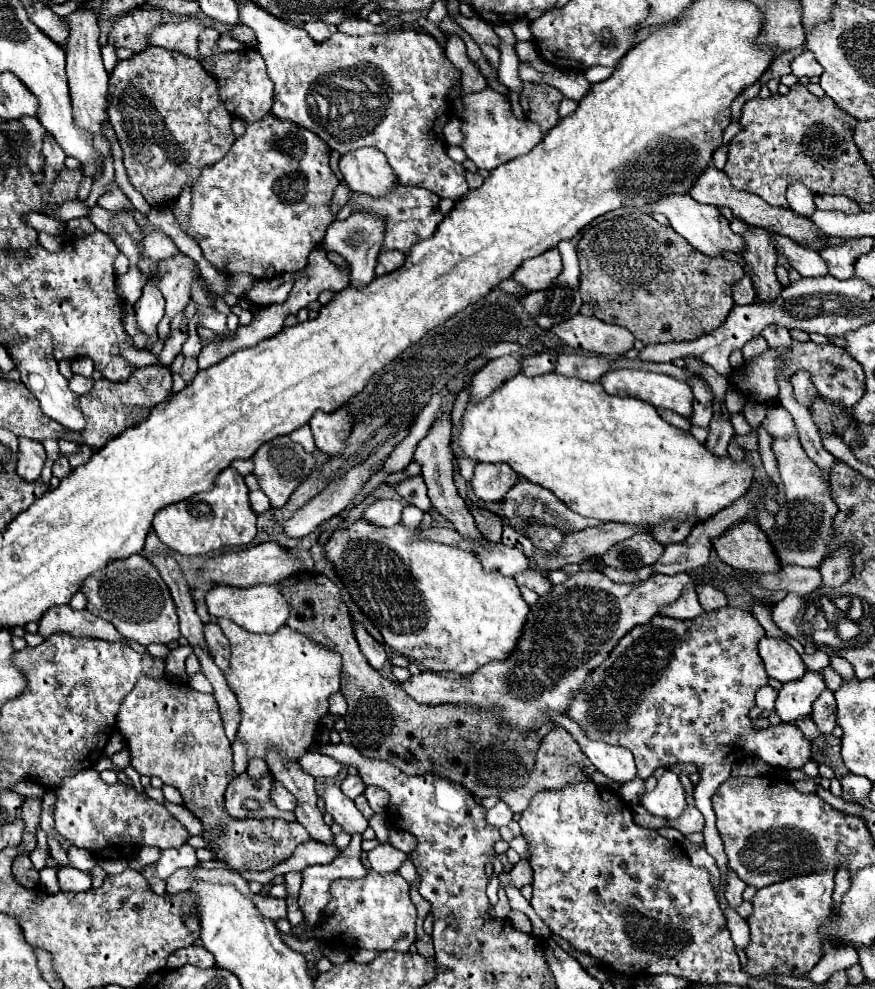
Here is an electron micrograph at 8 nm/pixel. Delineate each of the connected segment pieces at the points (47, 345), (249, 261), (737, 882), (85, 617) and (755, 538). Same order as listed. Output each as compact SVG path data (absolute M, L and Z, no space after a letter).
M44 330L40 332L40 336L34 336L34 338L24 338L24 340L18 338L12 344L8 344L6 350L14 362L14 368L20 372L20 380L24 382L24 386L40 400L42 412L52 420L58 420L68 430L74 430L74 432L82 430L84 416L76 408L76 394L68 388L68 380L58 372L58 362L52 356L50 332Z
M268 114L256 124L246 124L246 134L232 144L222 160L212 168L204 168L198 184L192 188L194 206L190 226L196 232L196 242L204 258L220 272L246 272L258 280L302 270L308 254L322 244L326 228L336 220L330 204L338 180L328 162L328 144L292 122L280 122Z
M730 868L726 872L726 880L728 880L728 884L726 884L726 900L728 900L728 904L732 908L736 908L742 902L742 892L744 892L746 884Z
M68 604L44 612L38 622L38 634L44 638L52 634L68 634L74 638L98 638L126 644L126 638L120 636L120 632L112 624L100 620L98 616L92 616L88 610L74 612Z
M754 522L736 524L720 540L712 542L720 560L732 566L734 570L758 572L758 574L776 574L780 572L780 562L774 554L772 544L766 534Z

